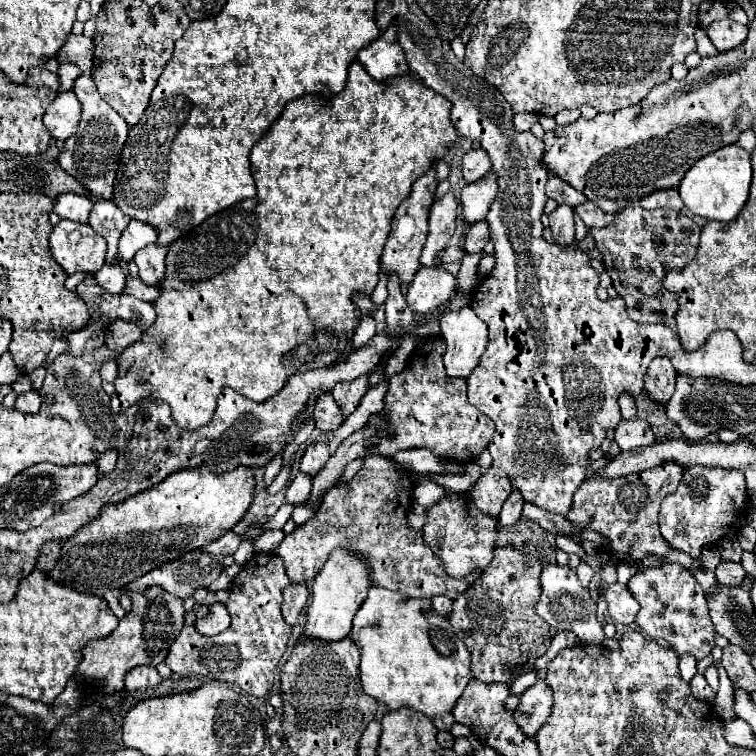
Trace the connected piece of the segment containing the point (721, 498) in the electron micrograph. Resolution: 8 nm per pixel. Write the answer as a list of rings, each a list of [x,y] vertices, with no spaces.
[[[689,466],[685,468],[675,494],[669,494],[661,504],[659,532],[671,548],[689,554],[693,560],[699,560],[705,546],[717,544],[741,528],[747,516],[747,508],[749,494],[741,470]]]

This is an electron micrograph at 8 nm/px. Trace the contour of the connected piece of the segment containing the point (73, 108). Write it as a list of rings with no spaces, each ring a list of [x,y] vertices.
[[[71,90],[53,100],[43,116],[43,124],[57,140],[67,140],[71,134],[75,134],[75,126],[79,124],[79,100],[75,100]]]

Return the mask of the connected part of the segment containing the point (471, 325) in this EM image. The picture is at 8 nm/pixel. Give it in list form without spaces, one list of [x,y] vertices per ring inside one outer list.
[[[465,306],[459,314],[445,314],[441,318],[441,334],[447,342],[447,352],[443,354],[447,378],[467,380],[487,348],[487,328]]]

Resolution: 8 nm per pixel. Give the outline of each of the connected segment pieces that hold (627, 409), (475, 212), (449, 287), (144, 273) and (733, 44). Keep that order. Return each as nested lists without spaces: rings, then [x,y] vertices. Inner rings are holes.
[[[623,394],[621,400],[621,418],[623,420],[629,420],[629,418],[635,418],[635,400],[629,396],[629,394]]]
[[[489,170],[479,182],[467,184],[461,192],[461,204],[463,204],[463,218],[467,222],[477,222],[479,218],[487,216],[489,204],[495,200],[497,194],[497,174]]]
[[[421,268],[407,294],[407,304],[413,312],[435,310],[455,294],[455,278],[445,268]]]
[[[159,244],[145,246],[145,248],[141,248],[141,250],[135,254],[133,262],[137,264],[137,268],[139,268],[139,278],[141,278],[145,284],[155,286],[155,282],[159,282],[159,278],[163,278],[165,254],[167,254],[167,248],[165,248],[165,246],[159,246]]]
[[[723,18],[723,20],[711,22],[707,26],[707,36],[719,52],[727,52],[727,50],[741,46],[747,38],[747,32],[749,32],[749,28],[745,24],[739,24],[731,18]]]

